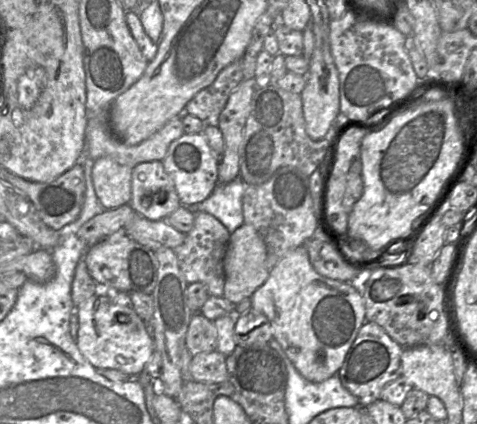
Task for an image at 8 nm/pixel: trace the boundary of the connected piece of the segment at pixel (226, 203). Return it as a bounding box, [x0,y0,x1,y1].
[185,176,244,233]

